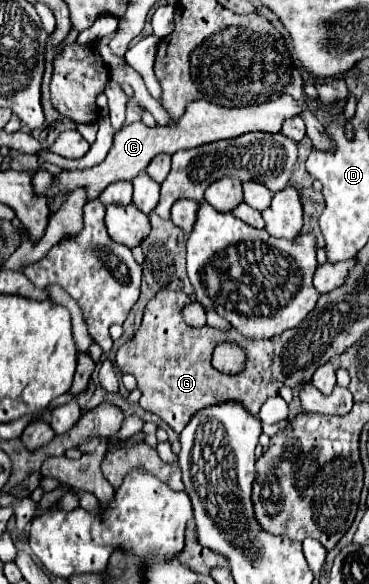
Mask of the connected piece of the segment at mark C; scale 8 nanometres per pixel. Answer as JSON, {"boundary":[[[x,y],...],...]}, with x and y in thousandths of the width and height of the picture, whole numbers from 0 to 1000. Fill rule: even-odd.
{"boundary":[[[762,164],[756,171],[740,171],[740,175],[724,175],[724,178],[664,182],[664,185],[604,185],[604,182],[556,175],[556,171],[534,171],[534,175],[507,178],[496,202],[474,212],[404,219],[388,209],[360,209],[360,212],[333,216],[328,223],[312,226],[306,250],[301,250],[290,271],[252,288],[165,291],[160,298],[144,298],[144,295],[127,295],[122,288],[106,288],[89,298],[89,325],[95,325],[100,336],[122,336],[133,342],[133,339],[149,339],[154,332],[187,332],[209,322],[230,322],[236,342],[257,342],[290,322],[290,315],[306,315],[306,312],[322,312],[322,308],[360,308],[436,260],[474,264],[480,257],[512,257],[512,253],[534,253],[534,250],[588,243],[588,240],[626,240],[626,236],[659,233],[669,226],[745,229],[745,226],[762,226],[762,216],[767,216],[772,205],[783,205],[794,199],[816,199],[827,188],[837,188],[837,192],[881,188],[892,199],[913,199],[913,195],[930,195],[935,178],[940,178],[940,168],[913,171],[908,178],[902,175],[870,178],[859,168],[821,168],[816,175],[805,175],[789,164]]]}

